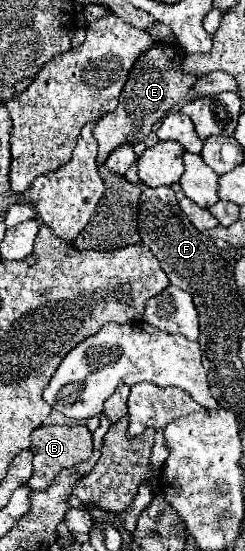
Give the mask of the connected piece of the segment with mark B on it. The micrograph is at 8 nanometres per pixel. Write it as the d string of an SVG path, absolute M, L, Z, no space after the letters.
M84 423L72 427L38 427L32 433L32 447L34 453L34 475L28 481L28 487L34 491L46 491L50 483L56 479L58 471L74 467L80 461L86 461L92 455L92 433L86 429Z

